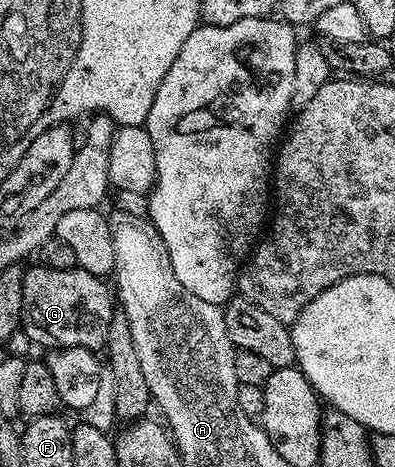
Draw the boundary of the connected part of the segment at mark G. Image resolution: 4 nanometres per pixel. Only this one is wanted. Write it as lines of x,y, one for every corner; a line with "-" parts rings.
39,263
33,265
33,269
25,268
22,279
23,336
47,347
103,350
114,312
114,293
109,282
79,267
55,269

